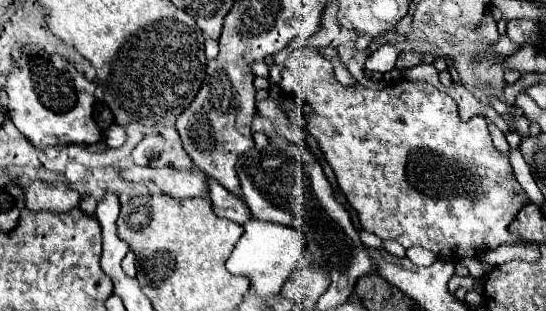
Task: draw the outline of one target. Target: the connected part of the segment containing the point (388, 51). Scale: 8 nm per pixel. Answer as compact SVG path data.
M384 44L384 46L380 46L376 52L372 52L368 56L364 68L370 70L370 72L382 72L382 74L390 72L394 68L396 60L398 60L398 54L400 54L400 50L396 50L390 44Z

